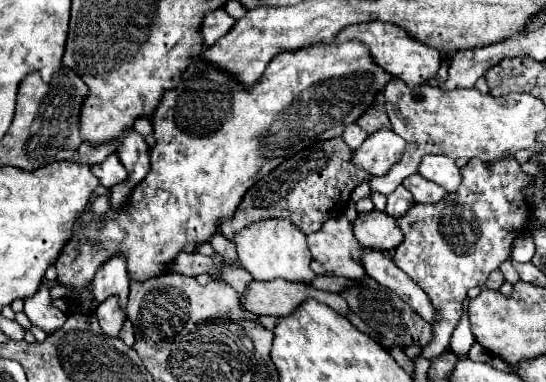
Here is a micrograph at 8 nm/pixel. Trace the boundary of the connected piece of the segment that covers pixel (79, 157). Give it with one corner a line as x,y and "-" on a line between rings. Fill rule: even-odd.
121,140
115,142
107,142
107,144
99,144
99,146
91,146
91,144
81,144
73,156
73,162
81,162
81,164
99,164
103,162
109,154
113,154
117,150

